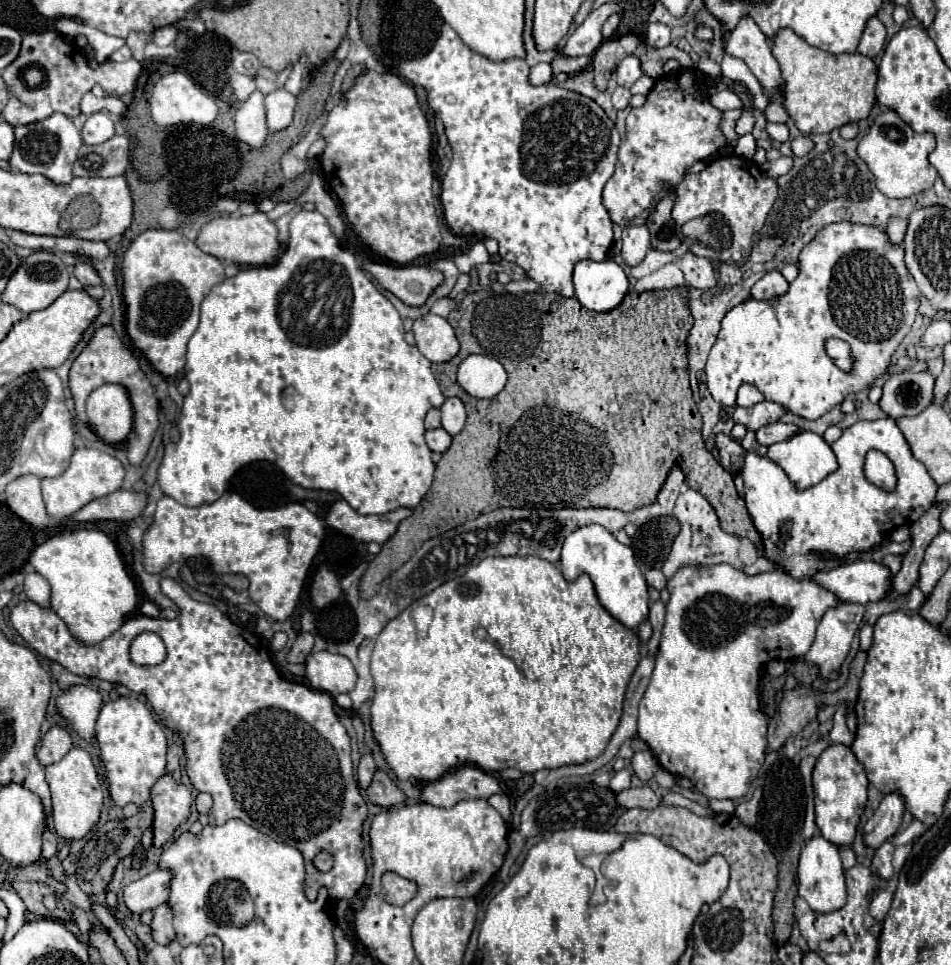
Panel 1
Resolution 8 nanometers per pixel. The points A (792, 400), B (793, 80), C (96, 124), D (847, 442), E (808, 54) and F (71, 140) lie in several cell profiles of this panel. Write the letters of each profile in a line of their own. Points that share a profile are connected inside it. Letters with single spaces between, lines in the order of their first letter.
A
B E
C
D
F

